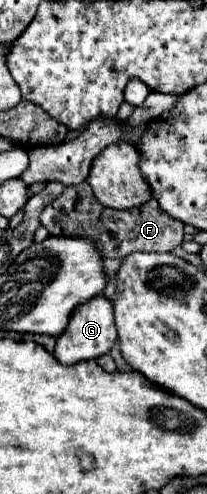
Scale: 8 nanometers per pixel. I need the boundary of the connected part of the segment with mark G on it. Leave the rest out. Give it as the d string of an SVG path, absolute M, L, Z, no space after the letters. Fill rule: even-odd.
M102 295L90 299L88 303L84 303L70 319L68 329L64 331L64 335L58 337L56 341L56 349L54 349L54 357L62 363L62 365L74 365L78 361L86 361L86 359L98 359L100 355L106 355L110 351L110 347L116 343L116 325L114 325L114 307L110 305L110 301Z

